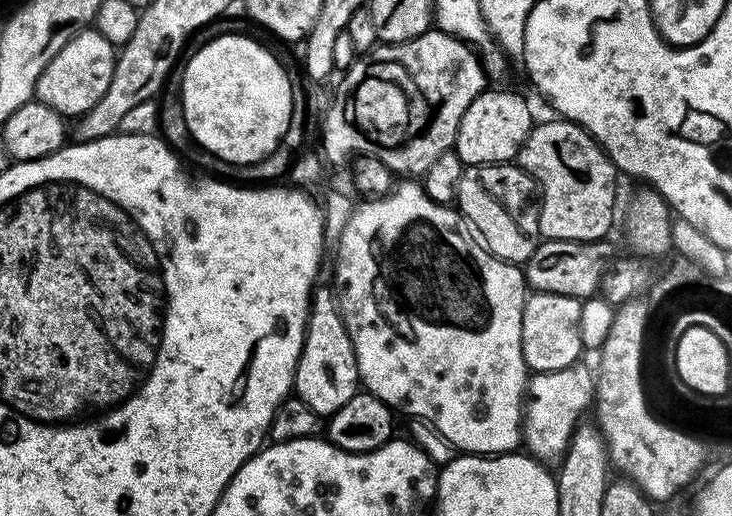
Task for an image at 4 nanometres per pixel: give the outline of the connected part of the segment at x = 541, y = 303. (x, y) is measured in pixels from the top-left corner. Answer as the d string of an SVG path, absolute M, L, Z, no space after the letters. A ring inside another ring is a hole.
M533 291L522 310L522 354L533 373L566 370L581 359L580 319L582 303L573 296Z

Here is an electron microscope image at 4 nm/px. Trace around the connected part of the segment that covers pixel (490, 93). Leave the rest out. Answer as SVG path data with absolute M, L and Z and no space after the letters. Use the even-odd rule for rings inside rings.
M492 88L480 92L458 126L454 151L464 165L469 164L506 164L515 161L525 138L532 133L534 119L532 108L516 92L504 88Z

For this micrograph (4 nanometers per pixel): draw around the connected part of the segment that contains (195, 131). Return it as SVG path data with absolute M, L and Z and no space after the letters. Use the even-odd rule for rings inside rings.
M224 32L219 34L213 40L208 40L192 57L188 60L188 65L184 68L184 76L179 77L180 82L180 101L184 107L184 121L188 127L188 134L193 141L203 151L209 152L211 156L216 156L219 160L225 160L228 164L256 164L259 160L265 160L276 147L280 145L280 139L286 134L288 123L292 117L292 97L294 89L288 81L288 76L284 73L282 65L276 61L276 56L268 48L263 48L260 44L252 44L251 35L245 34L239 36L233 32Z

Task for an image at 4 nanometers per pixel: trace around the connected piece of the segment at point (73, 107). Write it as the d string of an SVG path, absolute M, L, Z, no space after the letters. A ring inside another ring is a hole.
M85 30L78 33L42 70L36 80L35 99L50 106L55 112L65 118L79 118L90 111L92 107L106 94L106 86L110 86L110 78L114 74L117 49L102 34L94 30Z

